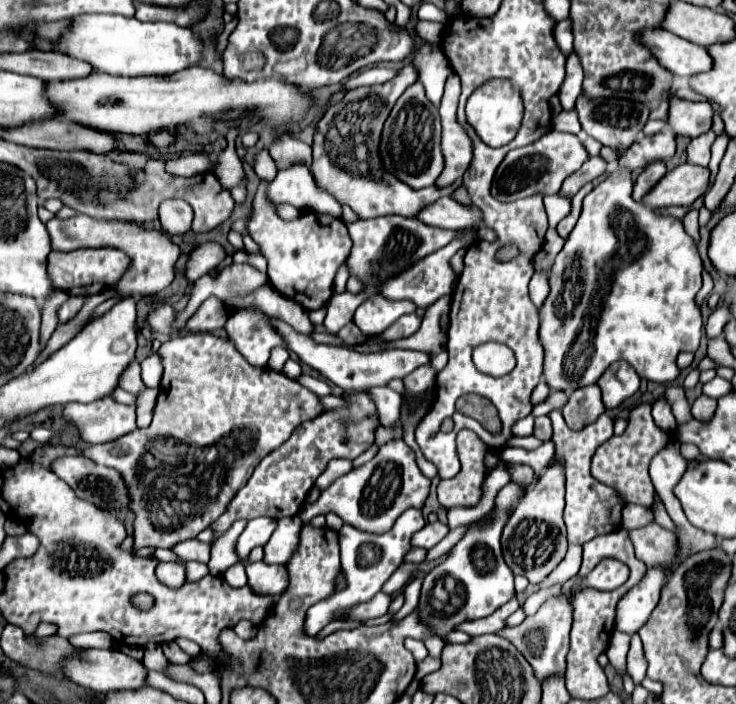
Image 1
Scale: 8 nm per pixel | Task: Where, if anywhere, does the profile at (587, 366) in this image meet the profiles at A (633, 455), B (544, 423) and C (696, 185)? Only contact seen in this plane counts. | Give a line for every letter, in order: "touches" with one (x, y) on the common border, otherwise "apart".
A: apart
B: apart
C: touches (648, 206)

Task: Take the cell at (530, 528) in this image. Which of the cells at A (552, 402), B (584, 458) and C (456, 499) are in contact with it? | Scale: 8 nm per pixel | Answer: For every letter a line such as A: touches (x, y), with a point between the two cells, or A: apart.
A: apart
B: touches (564, 499)
C: apart

